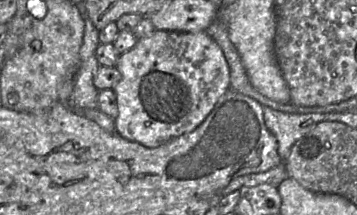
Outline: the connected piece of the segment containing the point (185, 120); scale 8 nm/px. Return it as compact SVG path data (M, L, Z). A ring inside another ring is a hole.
M155 30L149 36L138 39L136 45L131 50L121 54L117 60L116 68L121 74L121 79L113 89L117 97L118 106L118 115L114 119L116 133L126 140L137 142L149 148L156 148L173 138L195 130L210 114L220 97L230 89L230 69L224 53L221 47L206 31L188 33Z

